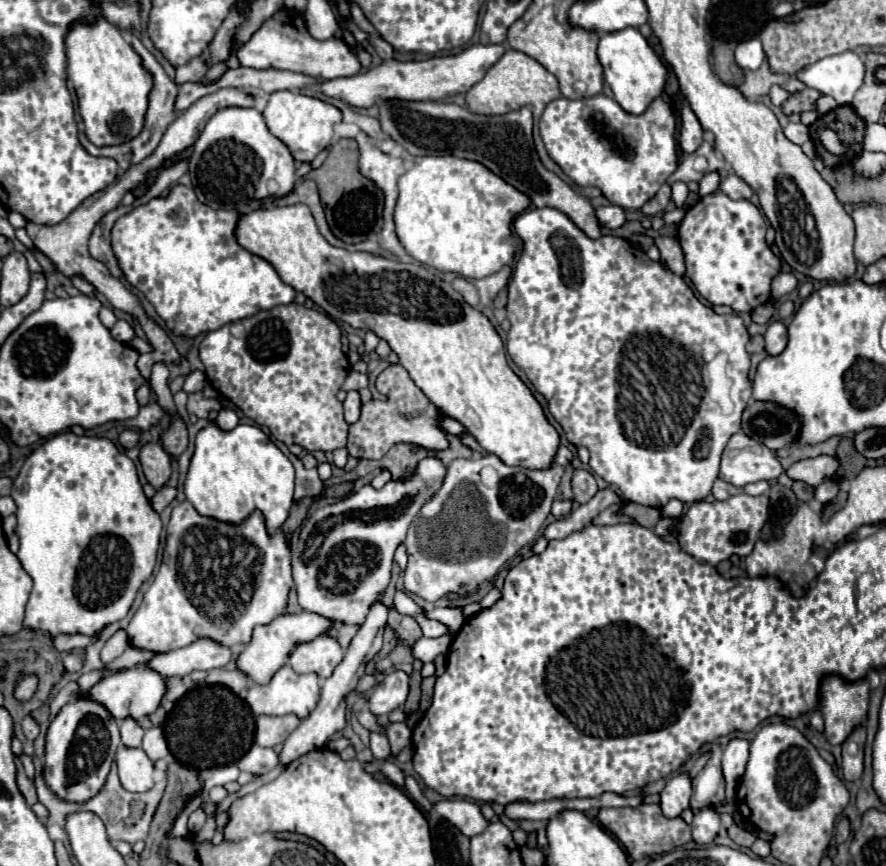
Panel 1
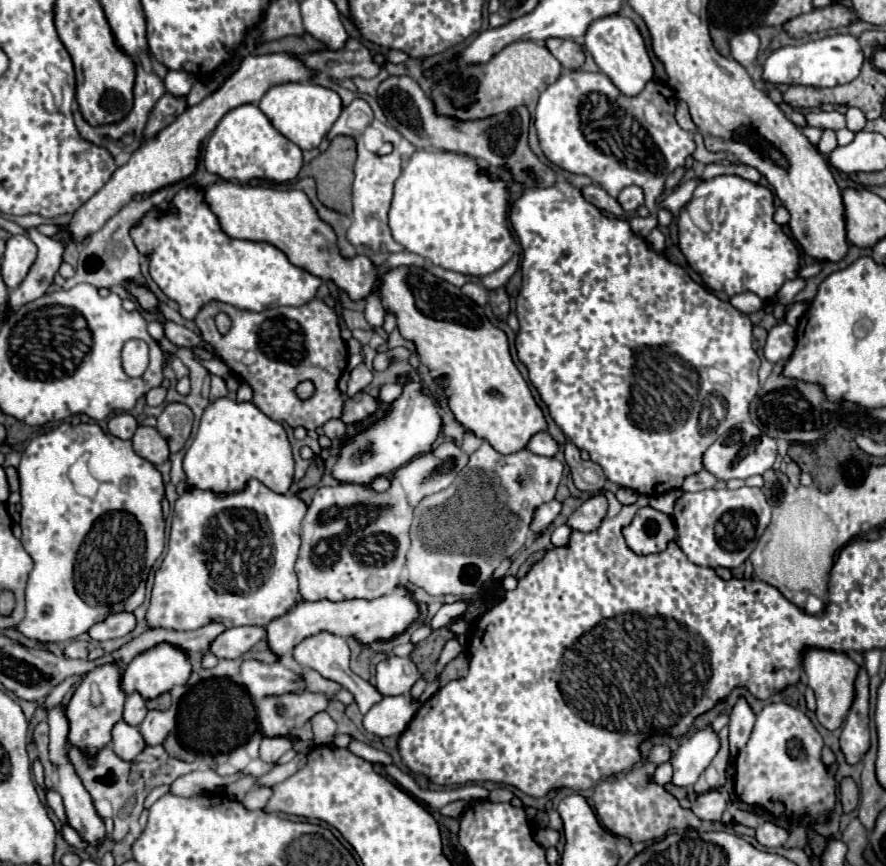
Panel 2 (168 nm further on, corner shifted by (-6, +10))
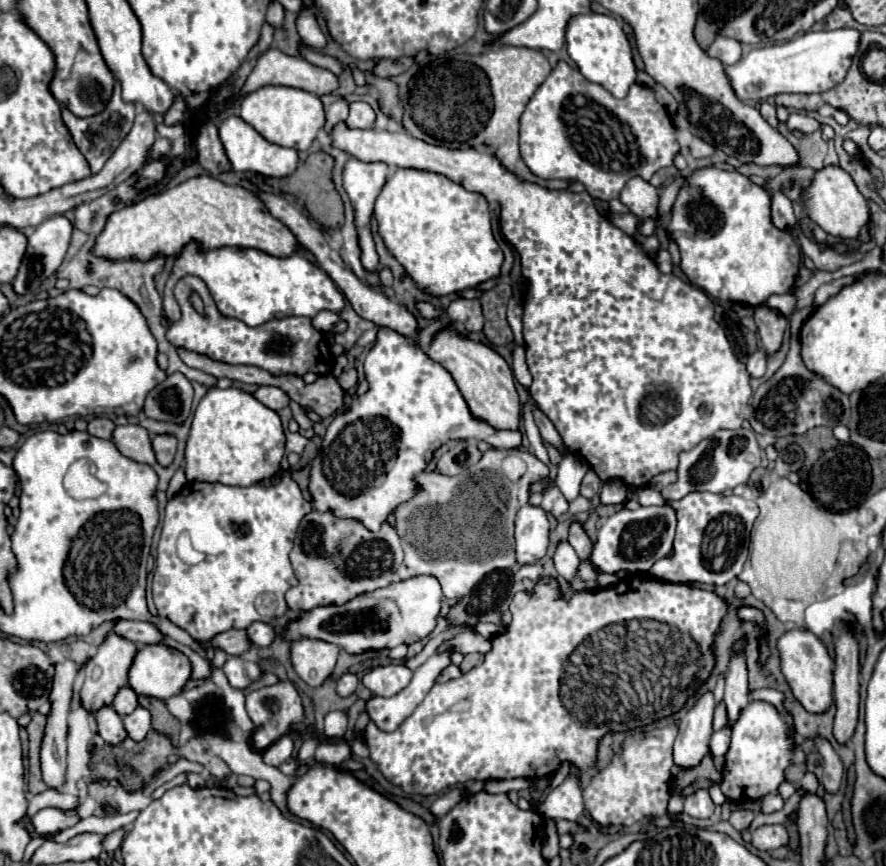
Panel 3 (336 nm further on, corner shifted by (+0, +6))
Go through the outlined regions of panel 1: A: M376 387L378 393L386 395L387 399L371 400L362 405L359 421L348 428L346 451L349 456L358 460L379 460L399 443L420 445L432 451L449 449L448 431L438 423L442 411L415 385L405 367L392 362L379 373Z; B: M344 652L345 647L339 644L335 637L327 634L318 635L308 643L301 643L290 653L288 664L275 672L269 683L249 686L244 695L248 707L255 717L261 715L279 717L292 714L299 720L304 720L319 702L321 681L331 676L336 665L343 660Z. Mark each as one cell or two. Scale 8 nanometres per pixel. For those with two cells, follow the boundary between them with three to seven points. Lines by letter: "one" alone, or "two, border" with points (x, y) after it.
A: one
B: two, border (287, 664), (296, 672), (315, 673), (321, 680)

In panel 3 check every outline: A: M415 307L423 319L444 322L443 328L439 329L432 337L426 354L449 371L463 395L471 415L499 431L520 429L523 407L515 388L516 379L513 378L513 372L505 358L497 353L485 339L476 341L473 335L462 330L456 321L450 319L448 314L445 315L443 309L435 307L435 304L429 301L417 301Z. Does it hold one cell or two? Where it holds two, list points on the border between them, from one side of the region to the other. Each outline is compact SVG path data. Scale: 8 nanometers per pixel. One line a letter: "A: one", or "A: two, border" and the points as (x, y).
A: one

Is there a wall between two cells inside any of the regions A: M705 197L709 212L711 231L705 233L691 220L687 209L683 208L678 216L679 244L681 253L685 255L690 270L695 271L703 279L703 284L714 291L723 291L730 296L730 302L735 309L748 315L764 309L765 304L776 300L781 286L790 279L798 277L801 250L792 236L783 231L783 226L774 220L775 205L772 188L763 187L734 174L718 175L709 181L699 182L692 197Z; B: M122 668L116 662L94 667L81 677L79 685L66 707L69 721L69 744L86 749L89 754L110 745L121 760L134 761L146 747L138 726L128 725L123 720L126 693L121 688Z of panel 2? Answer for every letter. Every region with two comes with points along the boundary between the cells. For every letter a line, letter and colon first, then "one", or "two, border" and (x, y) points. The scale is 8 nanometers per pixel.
A: two, border (730, 296), (743, 291), (751, 291), (768, 301)
B: two, border (122, 720), (119, 720), (110, 729), (110, 744)

